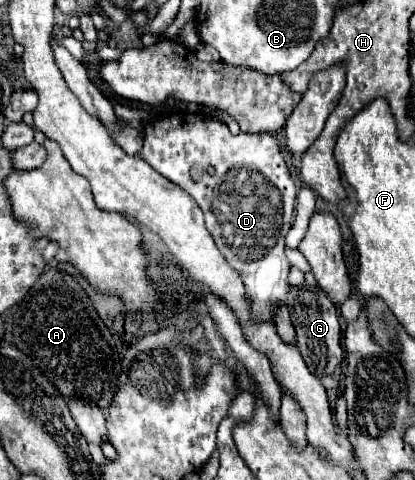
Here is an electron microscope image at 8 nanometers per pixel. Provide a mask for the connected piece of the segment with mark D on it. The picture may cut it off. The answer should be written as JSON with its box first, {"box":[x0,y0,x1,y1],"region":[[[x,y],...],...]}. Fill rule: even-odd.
{"box":[138,114,296,320],"region":[[[172,114],[168,118],[154,120],[144,128],[144,148],[138,154],[156,172],[166,176],[170,182],[178,184],[186,194],[190,194],[204,212],[206,228],[212,234],[218,250],[224,254],[228,264],[240,272],[246,292],[252,298],[252,318],[272,320],[272,312],[278,302],[288,296],[288,270],[290,264],[284,254],[284,238],[292,226],[292,212],[296,204],[296,184],[290,176],[286,160],[282,156],[282,144],[278,134],[268,132],[240,132],[232,136],[228,126],[210,114]],[[190,168],[202,168],[202,176],[194,182],[190,178]]]}

